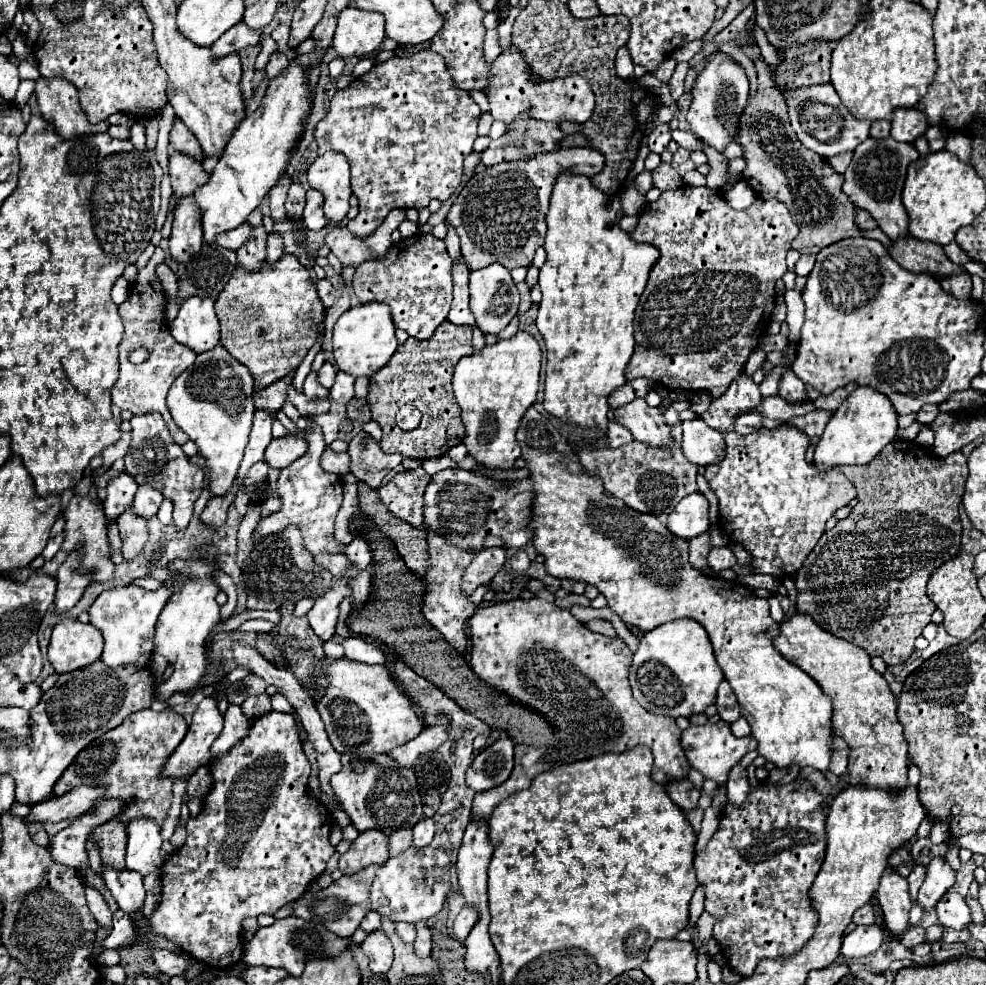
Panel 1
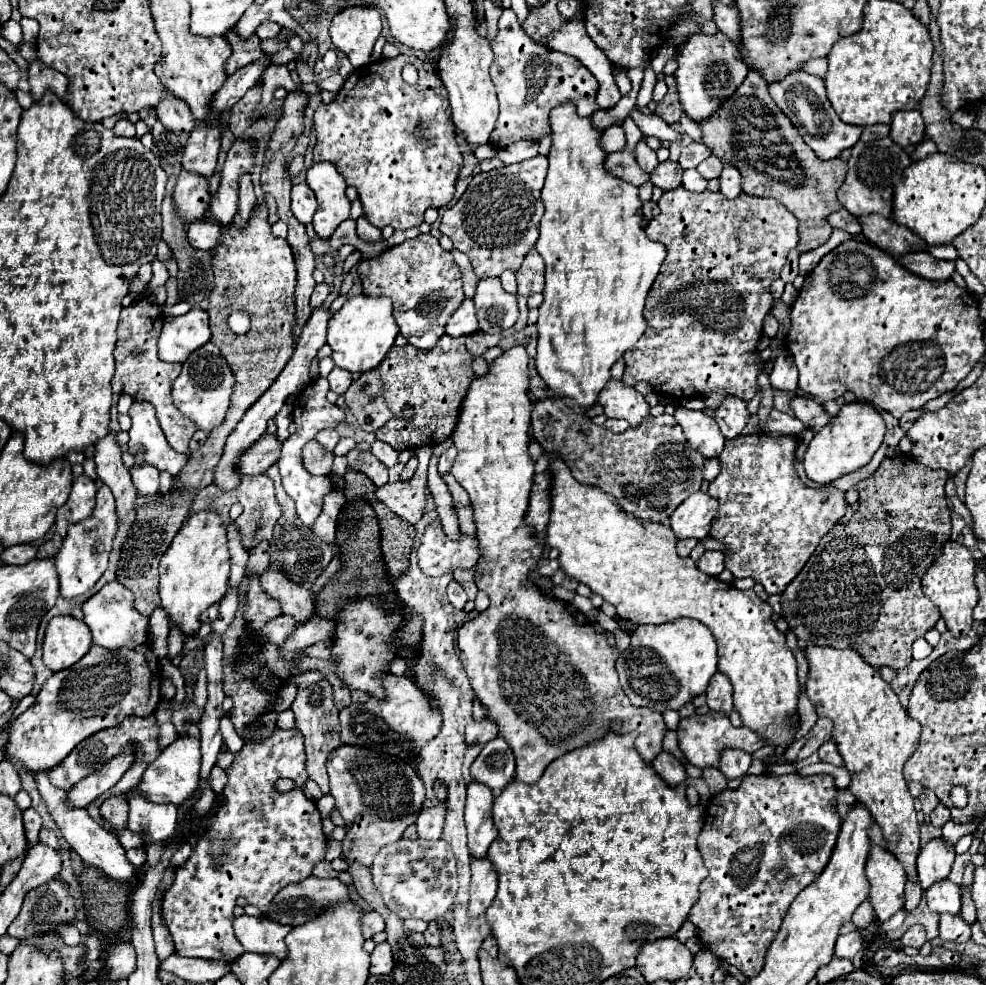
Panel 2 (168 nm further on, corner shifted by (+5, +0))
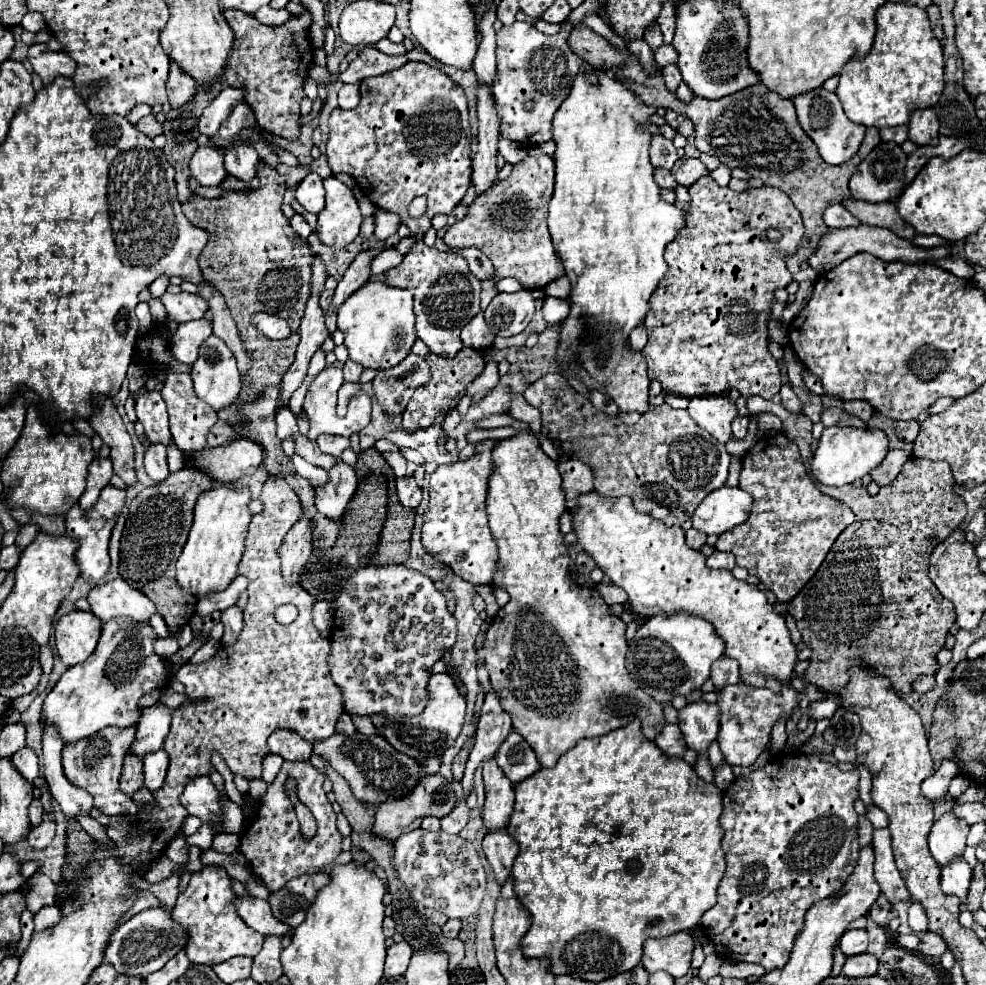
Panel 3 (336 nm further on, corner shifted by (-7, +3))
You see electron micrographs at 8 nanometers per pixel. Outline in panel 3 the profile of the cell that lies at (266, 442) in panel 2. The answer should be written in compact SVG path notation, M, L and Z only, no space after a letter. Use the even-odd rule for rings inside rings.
M248 438L234 440L220 448L206 448L200 454L188 454L188 462L208 472L216 482L236 482L252 476L264 462L264 448Z

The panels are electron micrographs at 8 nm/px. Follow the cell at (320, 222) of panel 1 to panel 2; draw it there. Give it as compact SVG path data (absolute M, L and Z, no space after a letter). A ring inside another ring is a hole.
M306 183L292 185L292 213L300 223L310 223L314 211L318 209L316 197Z

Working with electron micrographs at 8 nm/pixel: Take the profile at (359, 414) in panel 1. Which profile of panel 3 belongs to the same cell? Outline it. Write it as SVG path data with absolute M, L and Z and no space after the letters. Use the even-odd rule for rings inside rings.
M408 354L398 366L378 370L372 380L372 392L384 414L398 416L406 408L416 386L428 382L428 364L422 356Z

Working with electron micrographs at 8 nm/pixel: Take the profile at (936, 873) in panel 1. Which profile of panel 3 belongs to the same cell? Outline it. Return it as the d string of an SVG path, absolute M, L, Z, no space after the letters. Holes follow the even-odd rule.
M944 814L938 822L934 822L928 836L928 848L938 866L946 866L948 862L964 854L968 830L970 826L954 814Z

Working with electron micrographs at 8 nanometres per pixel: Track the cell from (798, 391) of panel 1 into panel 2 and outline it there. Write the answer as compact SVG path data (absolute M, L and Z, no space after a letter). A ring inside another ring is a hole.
M794 397L792 409L794 409L796 417L804 423L804 427L812 429L814 433L832 421L832 417L824 411L824 407L810 397Z

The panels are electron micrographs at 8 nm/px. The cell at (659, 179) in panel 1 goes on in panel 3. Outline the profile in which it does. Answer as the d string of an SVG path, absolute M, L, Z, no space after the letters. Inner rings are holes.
M680 158L672 168L672 176L676 178L676 182L686 188L704 174L708 174L708 170L698 158Z

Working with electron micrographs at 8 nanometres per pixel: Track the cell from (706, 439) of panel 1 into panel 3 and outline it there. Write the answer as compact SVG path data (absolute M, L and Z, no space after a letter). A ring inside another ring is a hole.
M704 396L704 398L690 398L688 406L690 418L710 432L718 442L728 442L732 438L732 420L736 418L738 410L734 402L730 402L726 396Z

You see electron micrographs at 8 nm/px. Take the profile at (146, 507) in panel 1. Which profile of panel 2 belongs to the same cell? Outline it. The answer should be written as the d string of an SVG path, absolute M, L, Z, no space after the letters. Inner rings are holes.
M134 465L132 469L132 483L140 495L152 497L158 493L158 469L152 465Z

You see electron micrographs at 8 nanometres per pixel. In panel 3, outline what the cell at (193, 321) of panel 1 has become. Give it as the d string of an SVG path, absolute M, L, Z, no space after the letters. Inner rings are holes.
M206 318L184 322L176 328L170 338L170 350L178 358L178 362L192 364L198 358L198 350L202 342L212 334L212 324Z

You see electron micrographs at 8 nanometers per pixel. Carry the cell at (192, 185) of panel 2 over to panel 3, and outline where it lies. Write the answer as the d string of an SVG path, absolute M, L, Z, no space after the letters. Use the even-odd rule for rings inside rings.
M200 146L190 162L190 176L200 186L218 186L226 178L224 158L214 146Z

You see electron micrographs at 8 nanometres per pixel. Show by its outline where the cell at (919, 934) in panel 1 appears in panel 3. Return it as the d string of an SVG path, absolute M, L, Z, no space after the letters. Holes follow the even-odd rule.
M924 932L922 934L920 946L918 946L920 954L938 958L938 956L944 954L944 950L946 950L946 942L944 942L944 938L940 934L936 934L936 932Z

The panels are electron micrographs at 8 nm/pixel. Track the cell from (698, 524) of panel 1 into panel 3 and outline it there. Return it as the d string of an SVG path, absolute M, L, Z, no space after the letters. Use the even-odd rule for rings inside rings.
M722 486L708 494L692 514L692 528L704 534L716 534L742 524L752 510L752 496L740 488Z

